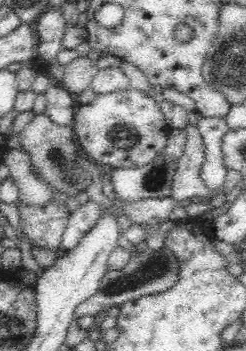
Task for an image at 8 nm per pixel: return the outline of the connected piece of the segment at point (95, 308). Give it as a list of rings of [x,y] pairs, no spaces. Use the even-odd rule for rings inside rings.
[[[124,234],[119,235],[118,246],[130,252],[129,263],[126,263],[126,267],[118,271],[108,270],[106,275],[102,277],[96,294],[76,307],[76,313],[73,313],[74,318],[83,317],[84,315],[96,315],[109,308],[120,307],[124,303],[133,302],[133,300],[138,300],[140,297],[145,297],[146,295],[163,293],[170,290],[179,281],[181,261],[166,246],[162,246],[156,250],[146,248],[144,251],[138,251],[136,246],[124,237]]]

